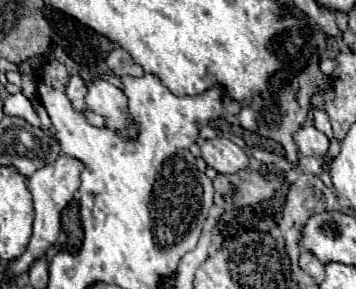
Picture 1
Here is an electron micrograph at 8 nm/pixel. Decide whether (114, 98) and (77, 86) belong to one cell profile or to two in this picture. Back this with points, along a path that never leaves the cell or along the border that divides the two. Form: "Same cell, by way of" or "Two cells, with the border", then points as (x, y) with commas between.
Two cells, with the border (87, 109), (85, 98), (89, 86)

